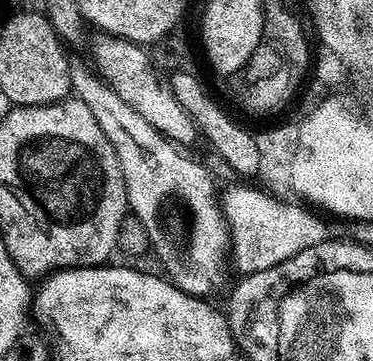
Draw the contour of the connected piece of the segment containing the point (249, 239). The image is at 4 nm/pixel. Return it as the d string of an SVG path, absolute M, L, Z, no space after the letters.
M232 183L219 198L230 238L230 261L236 264L240 275L266 271L286 259L329 240L328 225L319 212L292 201L279 201L260 189L251 189L248 183Z

